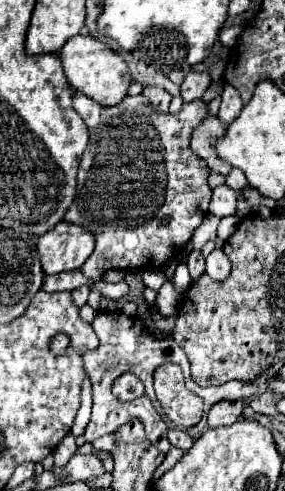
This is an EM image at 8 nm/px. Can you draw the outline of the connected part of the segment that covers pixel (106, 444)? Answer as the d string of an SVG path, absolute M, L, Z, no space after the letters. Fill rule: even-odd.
M114 432L114 434L106 434L106 436L98 438L98 440L92 442L92 444L94 444L96 450L106 450L106 452L110 452L110 450L116 446L116 432Z

